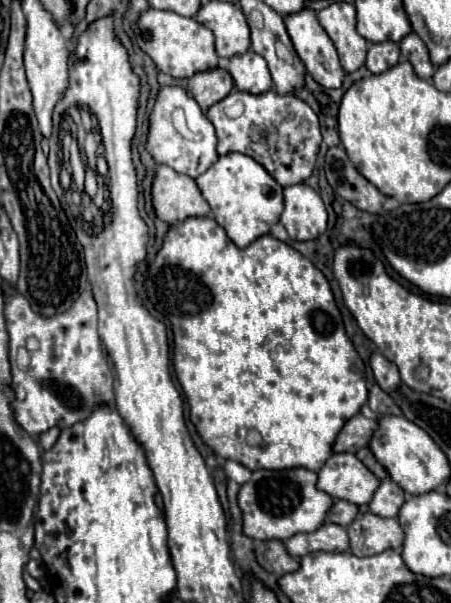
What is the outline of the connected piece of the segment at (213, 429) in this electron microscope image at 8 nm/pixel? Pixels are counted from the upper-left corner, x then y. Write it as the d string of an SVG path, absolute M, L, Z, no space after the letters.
M203 216L203 218L189 218L189 220L169 228L169 232L165 234L163 248L157 252L153 264L147 270L147 290L149 290L149 300L157 306L159 314L163 314L173 326L173 344L175 344L173 366L175 366L177 378L179 378L183 392L191 406L191 422L195 424L203 442L207 446L211 446L225 460L235 460L249 470L309 468L313 472L319 472L323 468L323 464L327 462L327 458L333 454L333 444L335 444L335 438L337 438L339 430L343 428L343 424L349 418L357 416L361 406L367 402L365 376L361 376L355 368L359 354L357 354L353 342L345 334L341 312L333 300L333 292L331 292L329 282L323 276L323 272L319 268L315 268L295 248L273 238L271 234L257 238L247 248L237 248L229 240L223 226L219 226L211 216Z

